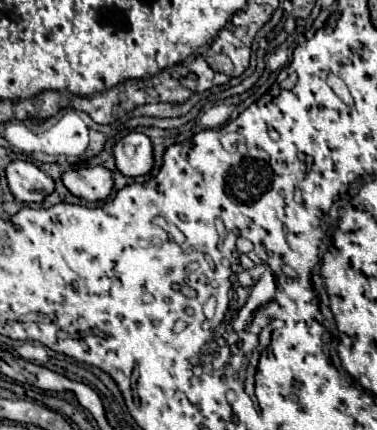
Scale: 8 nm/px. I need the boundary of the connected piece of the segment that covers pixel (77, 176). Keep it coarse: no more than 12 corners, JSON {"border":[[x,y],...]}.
{"border":[[102,166],[64,172],[70,194],[106,200],[112,174]]}

